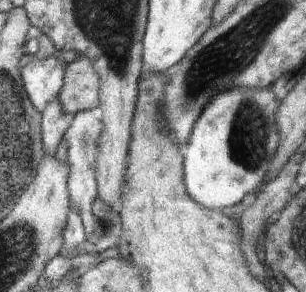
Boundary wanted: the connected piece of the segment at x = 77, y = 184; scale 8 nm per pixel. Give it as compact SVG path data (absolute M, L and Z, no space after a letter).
M98 107L97 109L91 111L86 110L74 115L71 124L63 135L66 139L67 163L69 165L69 174L67 177L69 201L70 205L76 207L81 215L81 220L84 221L84 225L86 225L86 227L83 227L86 229L85 236L88 237L90 243L92 243L94 239L100 239L100 237L102 237L102 231L105 231L102 227L92 227L94 215L92 215L92 210L90 211L90 207L92 207L94 200L98 198L95 169L97 165L98 141L102 129L101 109Z

